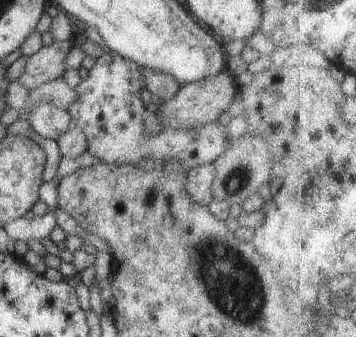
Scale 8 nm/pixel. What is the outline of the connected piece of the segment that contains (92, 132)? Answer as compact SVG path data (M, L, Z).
M105 50L100 58L95 59L88 78L81 80L75 88L77 99L68 108L71 120L83 130L89 144L89 152L95 154L102 163L135 165L143 158L152 157L154 161L178 161L188 170L195 166L213 163L216 158L225 153L225 150L228 150L228 147L232 146L227 135L227 127L218 122L197 129L163 127L160 134L147 135L145 133L146 112L140 97L140 90L143 88L146 86L140 66L110 50Z

